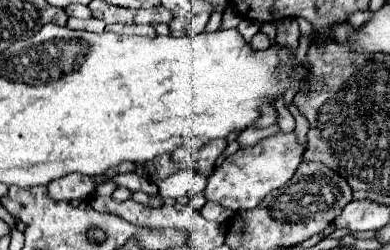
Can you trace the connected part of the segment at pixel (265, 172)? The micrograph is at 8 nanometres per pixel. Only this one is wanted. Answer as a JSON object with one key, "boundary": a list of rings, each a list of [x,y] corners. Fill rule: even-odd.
{"boundary":[[[278,133],[274,137],[266,137],[266,141],[260,141],[258,145],[246,147],[236,151],[234,155],[228,155],[220,167],[214,169],[214,173],[208,177],[206,185],[206,199],[218,201],[222,207],[228,207],[232,211],[240,209],[252,209],[256,207],[270,191],[280,189],[286,185],[296,167],[302,161],[304,145],[298,141],[296,133]]]}

